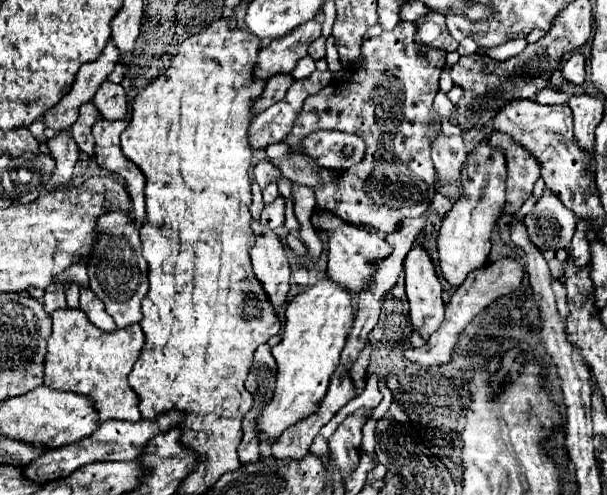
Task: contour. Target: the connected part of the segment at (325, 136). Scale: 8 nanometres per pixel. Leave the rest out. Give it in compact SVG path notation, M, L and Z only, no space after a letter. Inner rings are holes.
M314 131L302 139L300 151L312 159L316 159L322 169L350 169L358 161L364 159L366 143L358 135L340 133L340 131ZM352 145L354 155L344 157L342 147Z

